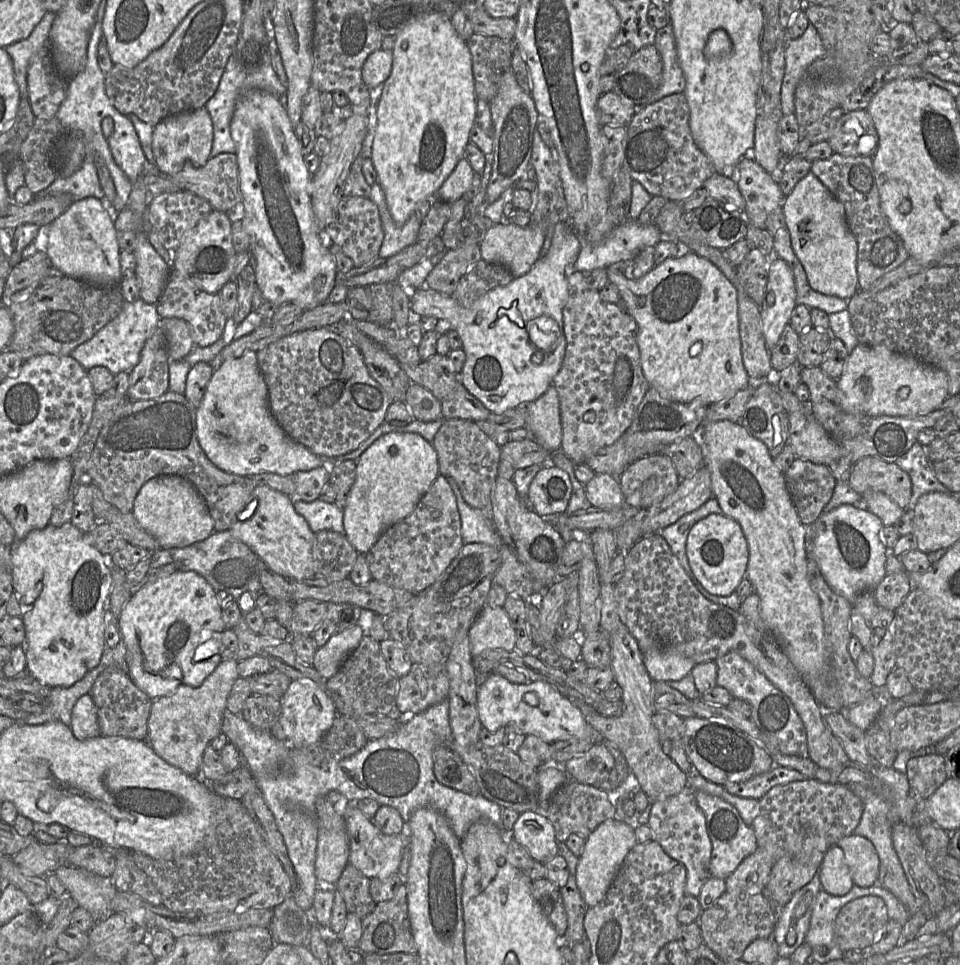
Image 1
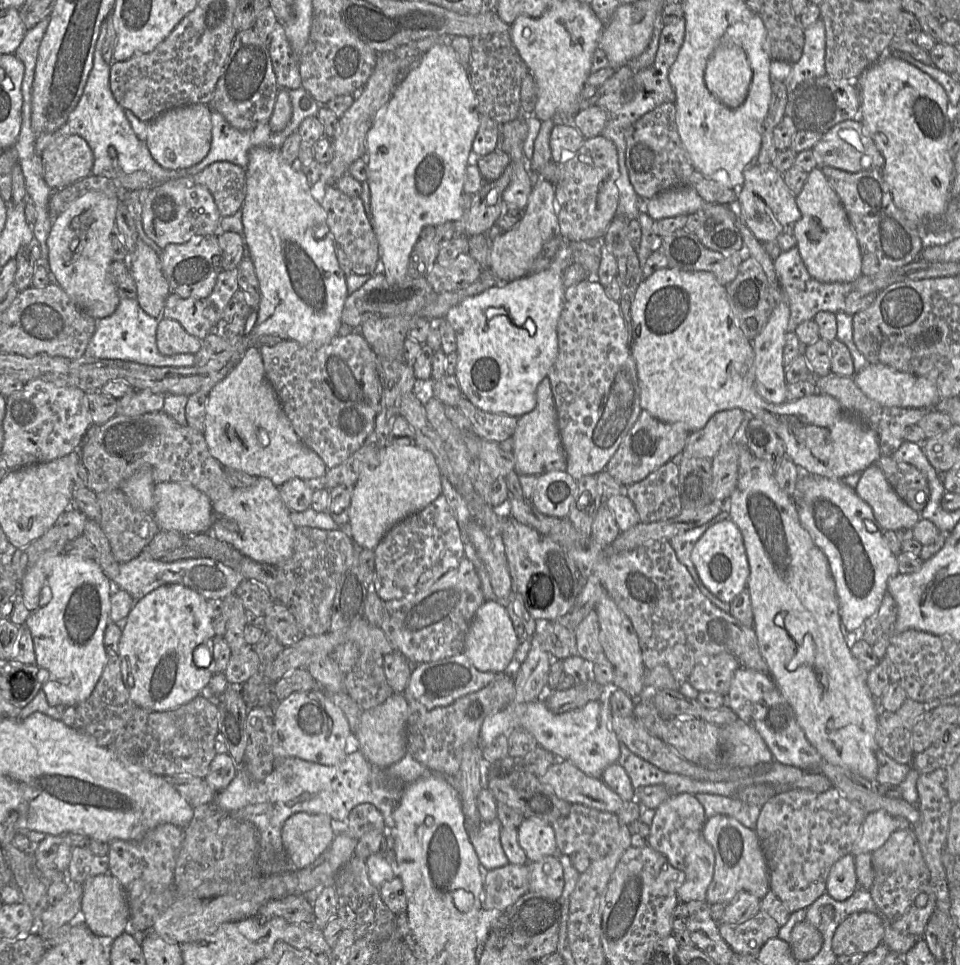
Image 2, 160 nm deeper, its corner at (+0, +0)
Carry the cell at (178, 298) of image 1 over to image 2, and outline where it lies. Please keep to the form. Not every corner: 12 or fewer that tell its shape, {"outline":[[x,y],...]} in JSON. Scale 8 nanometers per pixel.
{"outline":[[171,292],[162,317],[178,321],[203,340],[214,327],[205,300]]}

